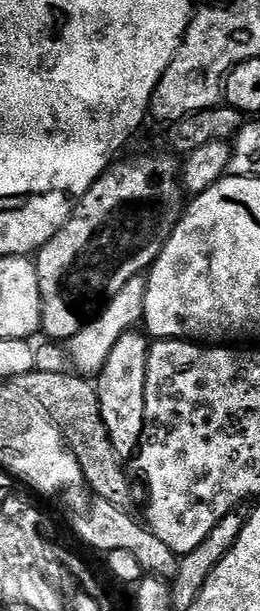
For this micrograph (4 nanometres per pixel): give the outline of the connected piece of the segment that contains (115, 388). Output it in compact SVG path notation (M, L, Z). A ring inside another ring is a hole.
M134 330L123 334L123 338L115 342L111 354L107 354L107 362L95 376L99 406L103 422L107 426L107 434L111 438L111 444L123 458L132 457L141 444L145 425L147 358L150 343L150 337L144 331Z

